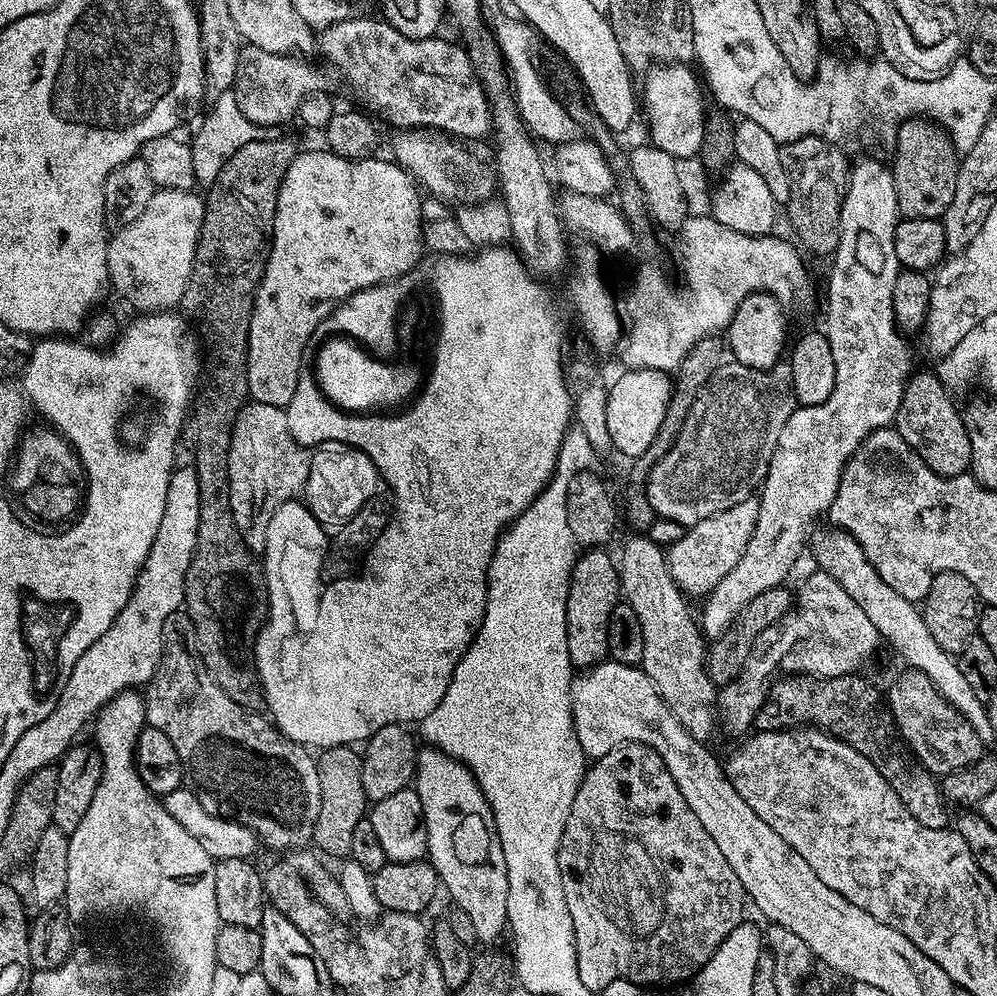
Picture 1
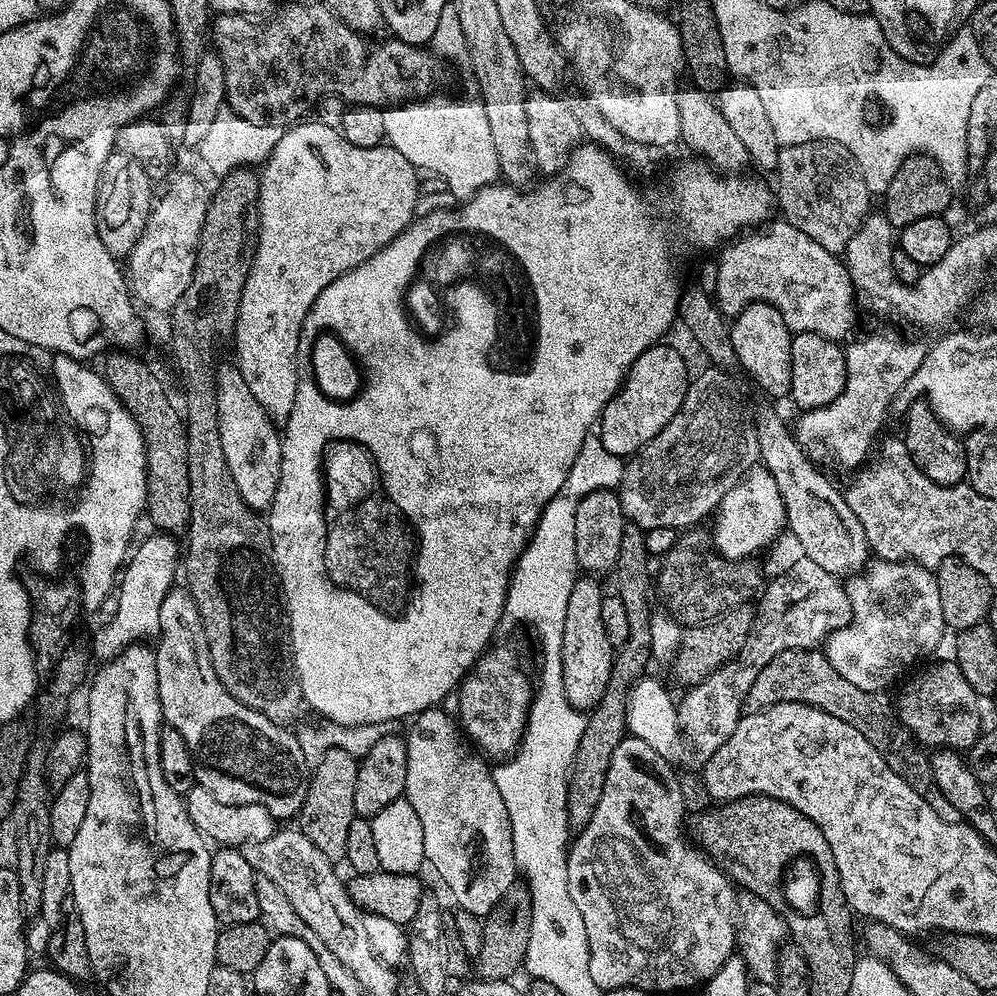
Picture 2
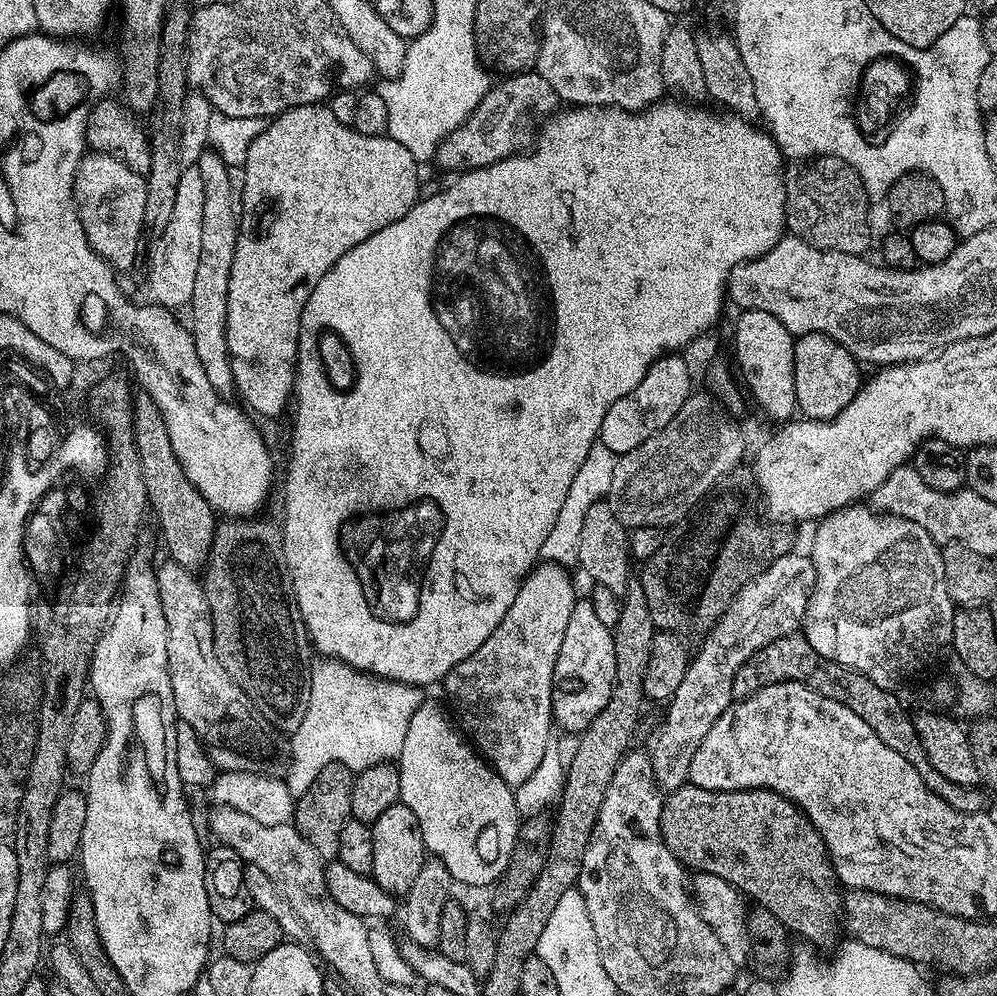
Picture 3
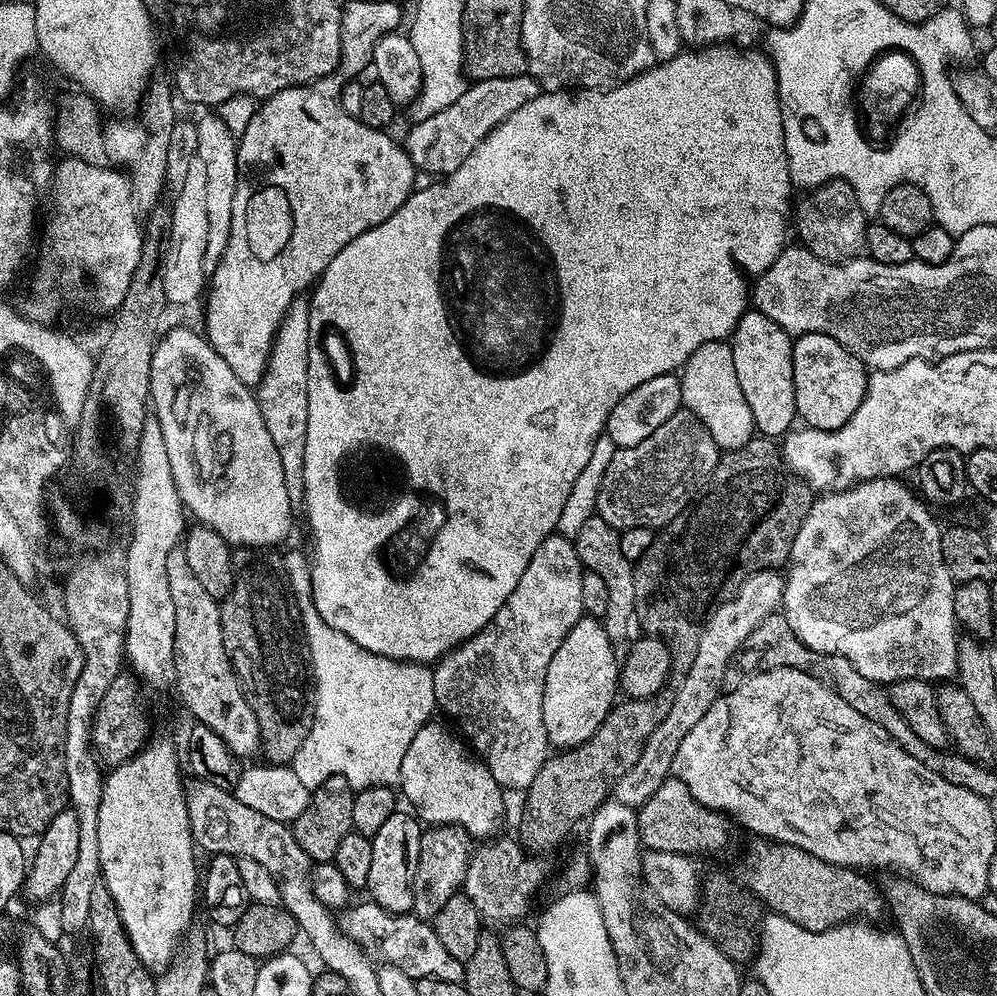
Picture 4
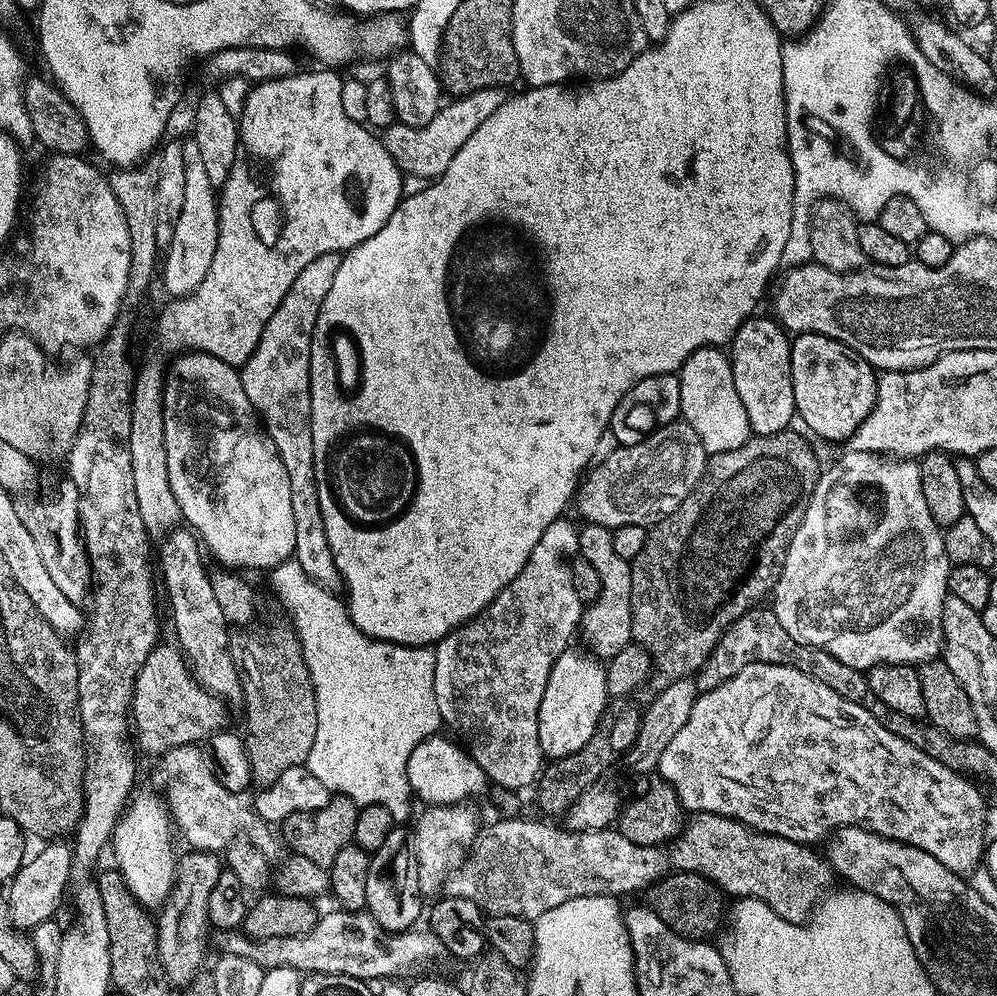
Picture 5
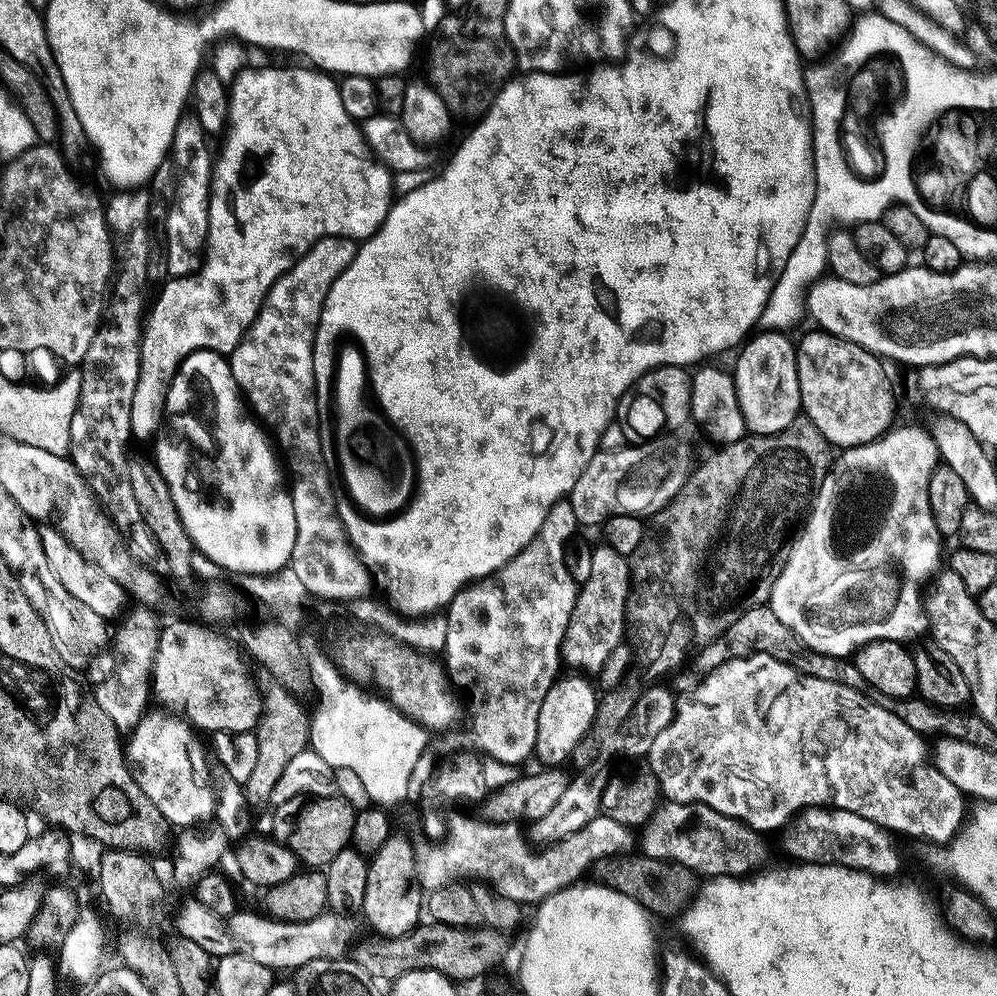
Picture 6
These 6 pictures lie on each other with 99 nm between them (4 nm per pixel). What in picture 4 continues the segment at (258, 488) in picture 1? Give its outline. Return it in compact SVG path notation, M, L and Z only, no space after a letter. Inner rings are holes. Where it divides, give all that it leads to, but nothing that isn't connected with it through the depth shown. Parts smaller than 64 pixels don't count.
M219 114L204 116L195 121L198 130L198 146L195 159L204 163L206 169L206 219L210 234L206 236L205 273L211 274L226 254L226 242L230 242L230 220L234 218L234 190L238 186L238 136L233 133Z

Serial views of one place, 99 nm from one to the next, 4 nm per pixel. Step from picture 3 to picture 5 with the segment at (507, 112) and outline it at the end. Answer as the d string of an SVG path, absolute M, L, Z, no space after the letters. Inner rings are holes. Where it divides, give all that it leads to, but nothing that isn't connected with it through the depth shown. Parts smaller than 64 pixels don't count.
M483 88L468 96L449 99L426 126L415 128L397 122L383 129L382 139L386 150L400 167L401 173L418 175L420 172L432 172L436 177L440 176L446 166L454 162L454 154L462 150L466 138L470 138L470 134L474 134L474 130L478 130L478 126L482 126L482 122L486 122L486 118L490 118L490 114L494 114L505 99L504 88Z

